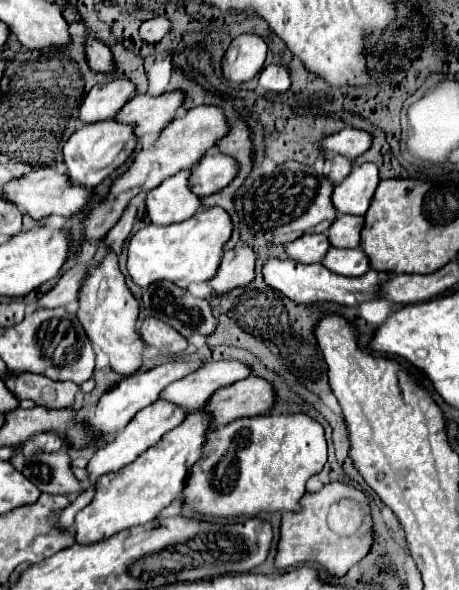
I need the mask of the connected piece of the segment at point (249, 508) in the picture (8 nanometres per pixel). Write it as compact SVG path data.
M295 413L295 415L257 415L257 417L249 417L249 419L241 419L241 421L231 421L231 425L223 425L207 437L201 459L191 467L185 489L181 493L181 501L183 501L185 507L189 507L191 511L195 511L203 517L221 517L221 519L257 517L261 513L275 513L275 511L295 511L295 509L299 509L299 499L305 495L307 479L321 473L325 463L327 463L327 443L325 443L325 437L323 437L323 427L307 415L301 415L301 413Z

